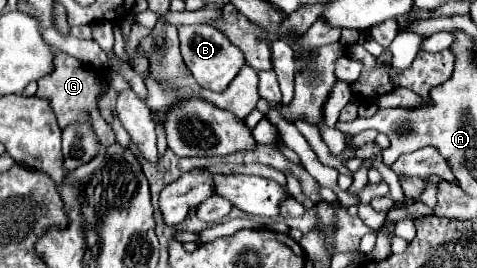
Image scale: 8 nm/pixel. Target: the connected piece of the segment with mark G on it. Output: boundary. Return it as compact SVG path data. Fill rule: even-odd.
M57 53L55 55L53 73L49 73L49 77L43 77L41 81L37 81L37 85L39 85L37 97L43 97L43 99L49 101L51 109L55 111L55 117L57 117L57 123L59 123L61 129L63 129L63 125L69 125L69 121L89 119L93 123L97 139L101 141L103 147L109 147L109 145L115 143L115 135L113 135L111 127L103 121L103 117L99 115L99 109L97 109L97 95L105 89L103 75L95 73L91 67L85 67L81 61L73 59L67 53Z

